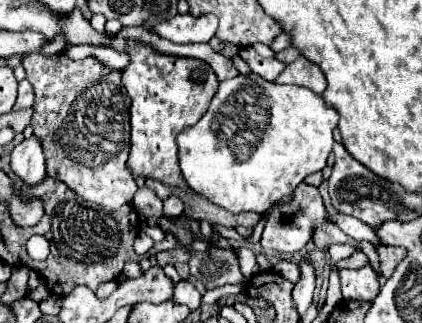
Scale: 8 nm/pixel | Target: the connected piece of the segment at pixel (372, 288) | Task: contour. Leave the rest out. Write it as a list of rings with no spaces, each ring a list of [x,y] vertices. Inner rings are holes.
[[[365,265],[359,269],[343,269],[339,271],[341,275],[341,289],[343,289],[343,299],[363,299],[371,301],[379,293],[379,281],[377,273]]]

